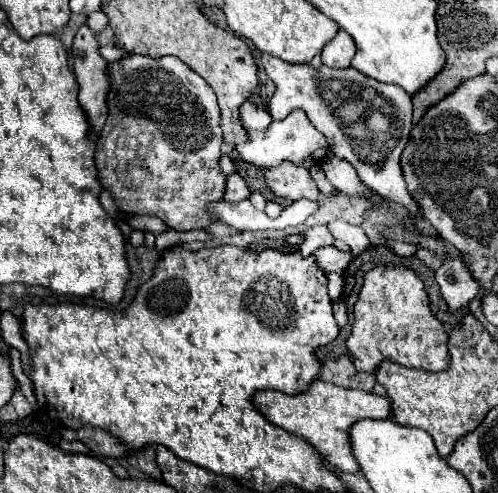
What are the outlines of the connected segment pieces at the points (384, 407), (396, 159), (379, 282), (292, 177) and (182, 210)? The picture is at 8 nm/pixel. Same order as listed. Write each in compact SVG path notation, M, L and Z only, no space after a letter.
M314 380L306 392L300 394L284 394L276 390L262 390L254 396L256 408L276 426L284 428L286 432L298 434L306 438L328 464L342 472L358 472L360 464L352 456L352 444L350 444L350 428L352 424L372 418L372 420L386 420L390 416L390 400L376 396L372 392L364 390L346 390L338 388L330 382Z
M262 54L260 62L276 84L276 92L268 102L272 120L286 118L294 108L304 110L310 122L326 136L334 154L350 160L358 178L370 190L404 206L414 216L420 212L416 200L406 190L400 170L400 154L412 128L412 96L406 90L368 78L352 66L344 70L320 66L316 70L310 64L286 64L270 54Z
M378 266L364 274L364 286L354 304L352 334L346 344L360 372L374 374L384 360L430 372L440 372L450 366L448 334L442 322L430 312L424 283L404 266Z
M282 162L280 166L266 168L264 178L268 188L276 196L288 200L300 200L300 198L320 200L320 192L316 188L316 182L308 174L308 170L302 166L294 166L292 162Z
M130 54L128 58L110 64L110 78L110 112L96 150L96 166L102 186L126 214L158 216L168 224L168 228L180 232L210 226L214 218L206 206L224 200L226 192L226 176L218 164L222 156L222 128L214 90L176 56L150 58Z

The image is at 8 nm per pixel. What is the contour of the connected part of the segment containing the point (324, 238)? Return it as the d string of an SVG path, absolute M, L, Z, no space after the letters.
M314 226L304 232L304 244L300 246L300 252L304 256L310 256L318 246L324 246L324 244L334 244L332 234L328 232L326 226Z

